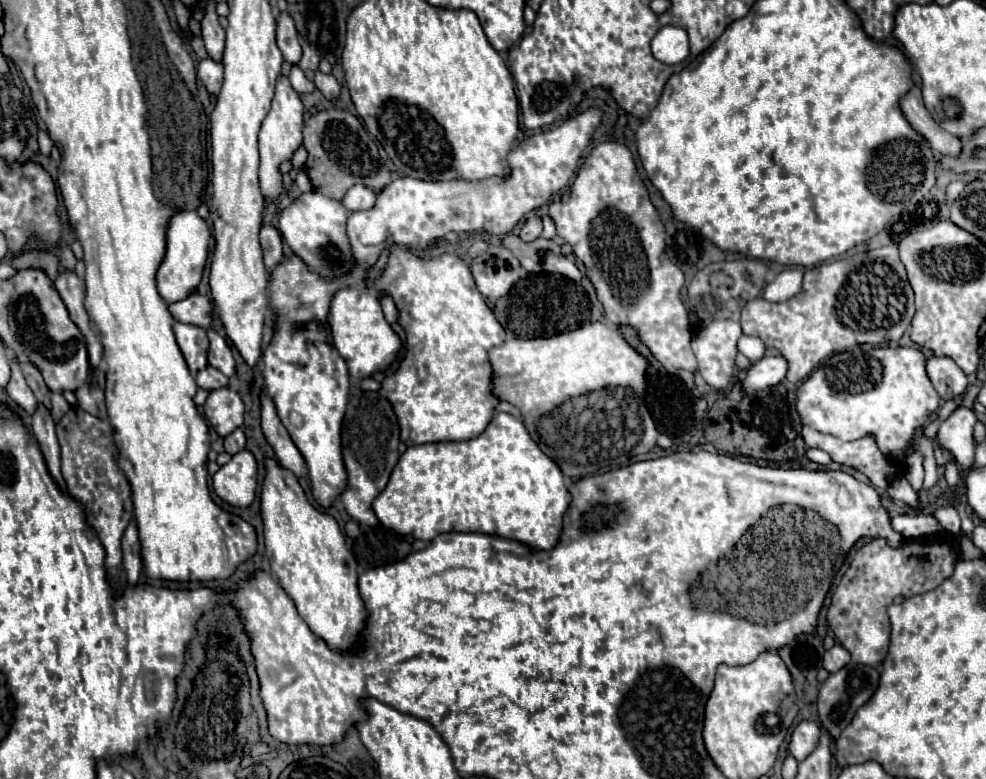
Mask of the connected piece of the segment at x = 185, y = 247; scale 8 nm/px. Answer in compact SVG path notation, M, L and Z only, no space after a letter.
M181 210L169 218L167 236L165 236L167 248L165 248L163 262L157 270L157 290L167 304L187 298L199 286L201 276L203 276L203 268L207 262L209 238L211 238L209 226L195 210Z

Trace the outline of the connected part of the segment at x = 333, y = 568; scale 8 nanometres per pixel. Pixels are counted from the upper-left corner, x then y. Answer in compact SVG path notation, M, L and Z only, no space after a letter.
M265 458L265 480L261 490L261 520L263 520L263 538L265 538L265 554L269 558L271 570L275 572L279 584L297 602L299 616L307 622L307 626L323 638L333 650L347 652L359 640L359 630L367 618L367 610L357 590L357 562L351 550L345 546L345 538L339 530L337 520L331 514L319 512L307 498L305 490L301 488L297 476L283 468L279 460Z

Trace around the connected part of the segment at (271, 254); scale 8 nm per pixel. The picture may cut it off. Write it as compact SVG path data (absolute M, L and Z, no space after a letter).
M261 226L259 232L259 242L263 248L263 260L265 260L265 268L271 270L279 264L279 260L283 258L283 240L277 228L269 226Z

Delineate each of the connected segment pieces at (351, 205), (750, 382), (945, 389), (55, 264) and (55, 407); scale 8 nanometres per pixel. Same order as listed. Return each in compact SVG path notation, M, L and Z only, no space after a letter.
M353 186L345 198L341 200L347 212L357 212L357 210L369 210L375 204L375 194L367 186Z
M767 354L753 362L753 366L747 370L743 388L745 392L759 392L763 388L777 386L787 378L787 370L789 362L781 354Z
M929 358L927 360L927 374L943 400L961 396L967 388L967 376L951 358Z
M29 250L29 252L21 252L19 256L15 256L11 260L11 266L15 270L41 268L51 280L55 280L55 276L59 272L59 258L49 250Z
M59 392L51 394L51 414L53 414L53 418L61 418L69 408L71 408L69 402Z

